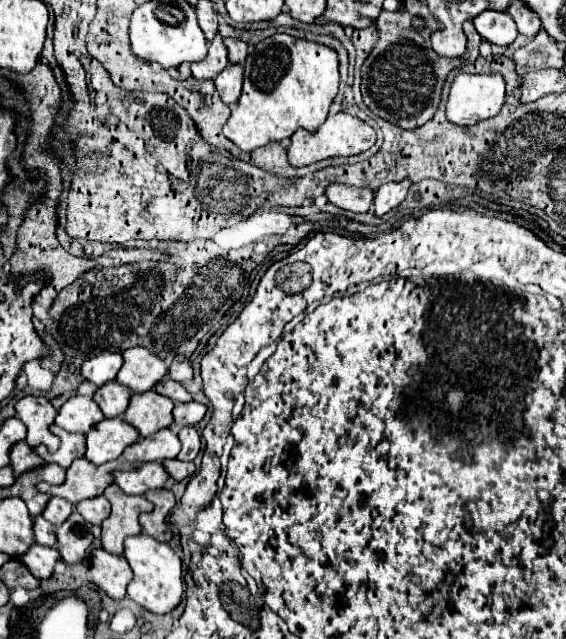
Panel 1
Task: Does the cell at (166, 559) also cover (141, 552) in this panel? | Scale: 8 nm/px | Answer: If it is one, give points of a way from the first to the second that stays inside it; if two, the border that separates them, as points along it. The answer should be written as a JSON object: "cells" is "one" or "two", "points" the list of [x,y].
{"cells":"one","points":[[154,559]]}

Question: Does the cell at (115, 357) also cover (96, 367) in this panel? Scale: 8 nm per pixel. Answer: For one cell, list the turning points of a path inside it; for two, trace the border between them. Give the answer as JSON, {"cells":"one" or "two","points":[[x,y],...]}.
{"cells":"one","points":[[106,362]]}

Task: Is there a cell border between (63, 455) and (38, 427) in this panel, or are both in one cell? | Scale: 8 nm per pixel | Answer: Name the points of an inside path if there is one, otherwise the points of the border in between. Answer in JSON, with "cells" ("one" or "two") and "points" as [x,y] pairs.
{"cells":"two","points":[[34,449],[37,446],[45,445],[52,453],[58,450],[58,447],[60,446],[59,437],[51,432],[52,425],[55,423]]}

